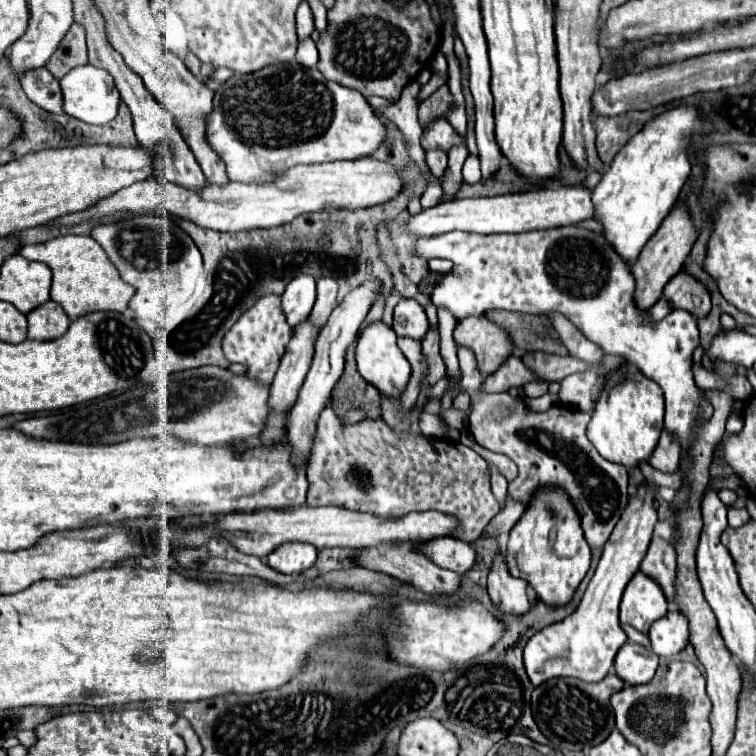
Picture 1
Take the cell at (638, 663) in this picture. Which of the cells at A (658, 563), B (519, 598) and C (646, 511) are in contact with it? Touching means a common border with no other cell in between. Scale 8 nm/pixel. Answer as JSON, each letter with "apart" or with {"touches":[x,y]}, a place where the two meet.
{"A":"apart","B":"apart","C":{"touches":[616,654]}}

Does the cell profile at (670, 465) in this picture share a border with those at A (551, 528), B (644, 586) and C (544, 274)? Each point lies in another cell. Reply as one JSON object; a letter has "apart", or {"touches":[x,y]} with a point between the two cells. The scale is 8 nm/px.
{"A":"apart","B":"apart","C":{"touches":[674,435]}}

